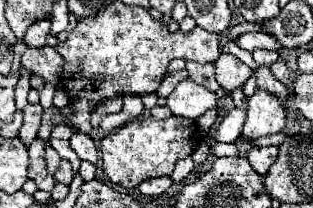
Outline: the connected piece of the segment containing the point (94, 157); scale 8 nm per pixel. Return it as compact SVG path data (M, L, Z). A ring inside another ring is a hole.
M76 131L76 133L70 137L70 147L76 151L76 155L78 155L82 161L90 161L90 163L96 163L96 161L98 161L98 149L96 149L96 143L92 141L90 135Z

